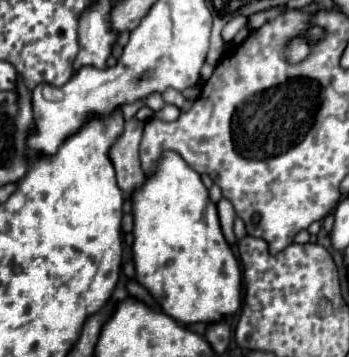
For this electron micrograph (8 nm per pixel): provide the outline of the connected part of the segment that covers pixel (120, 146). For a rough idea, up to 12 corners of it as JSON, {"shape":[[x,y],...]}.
{"shape":[[126,122],[110,150],[118,186],[128,194],[140,188],[138,158],[144,122]]}

